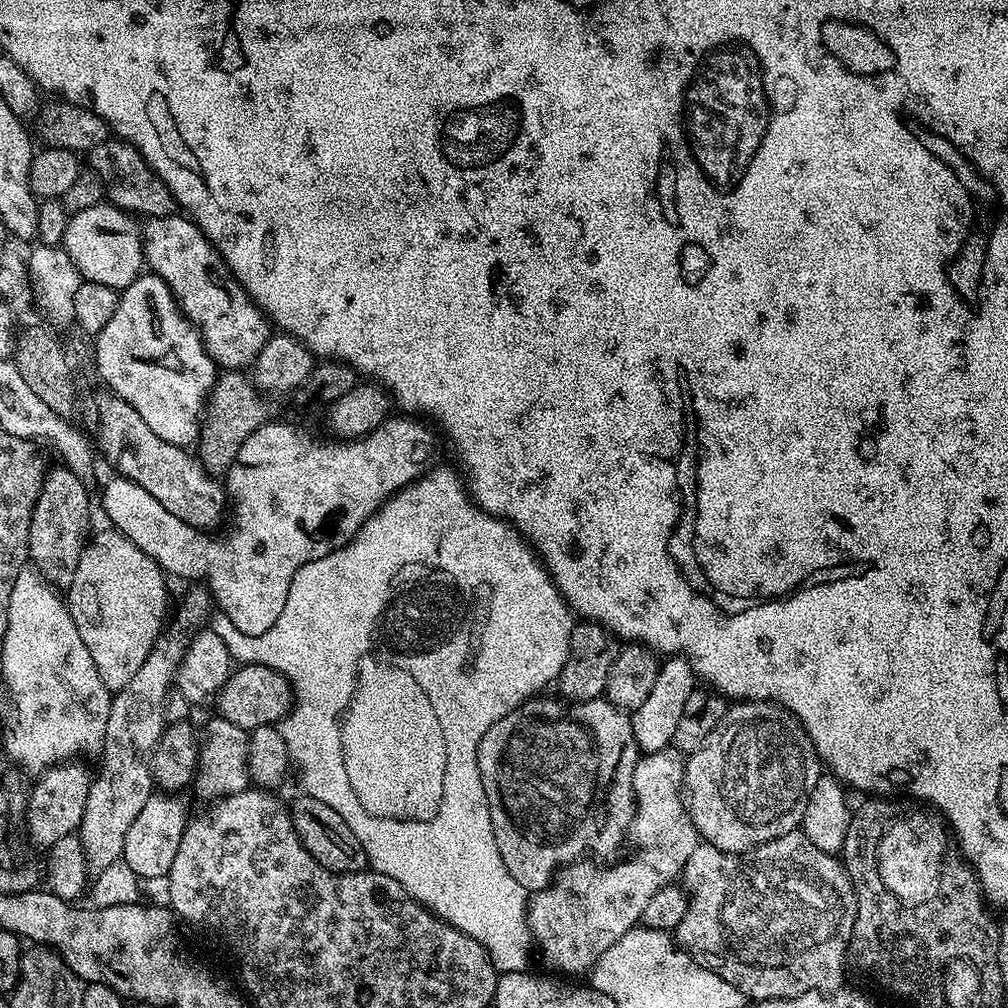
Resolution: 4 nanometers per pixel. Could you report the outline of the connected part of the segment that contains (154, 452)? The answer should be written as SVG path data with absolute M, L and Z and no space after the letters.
M107 394L96 400L96 436L94 444L99 455L108 459L115 475L132 480L146 494L158 498L174 518L182 518L195 528L216 530L221 527L220 519L226 516L226 488L212 473L207 472L188 448L166 442L142 422L142 414L134 410L121 396Z

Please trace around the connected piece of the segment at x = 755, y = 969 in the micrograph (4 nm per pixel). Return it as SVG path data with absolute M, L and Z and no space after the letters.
M801 830L790 834L782 834L782 838L767 840L766 843L759 844L757 848L751 848L749 852L723 852L702 842L686 861L682 873L682 884L688 893L688 909L682 918L682 922L678 922L678 926L674 930L675 943L693 957L705 958L704 956L712 956L711 967L721 973L724 980L733 984L749 1001L785 1000L786 998L801 996L807 992L827 994L845 987L846 948L843 943L836 944L836 927L840 924L840 940L847 942L856 921L856 891L850 882L843 863L835 855L818 850L817 846L814 846Z

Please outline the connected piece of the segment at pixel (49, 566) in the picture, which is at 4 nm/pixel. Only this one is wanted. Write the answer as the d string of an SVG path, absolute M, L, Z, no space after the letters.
M65 466L47 469L30 522L28 554L31 563L43 574L44 579L60 590L67 590L72 585L78 558L82 558L90 536L88 519L92 516L92 508L88 505L88 498L90 491L70 469Z

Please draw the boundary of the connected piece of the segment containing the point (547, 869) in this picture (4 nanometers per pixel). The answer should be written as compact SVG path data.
M540 694L535 698L529 698L510 714L506 714L482 738L478 746L478 770L486 790L486 802L490 810L490 822L492 823L492 837L498 842L498 854L500 860L506 862L506 870L510 870L510 875L516 879L518 886L525 888L529 894L541 892L549 887L550 881L557 875L561 866L575 864L585 856L595 858L600 862L608 862L619 850L623 840L628 836L631 829L633 814L636 813L636 796L633 794L634 768L640 757L637 740L634 738L631 715L607 700L607 698L597 698L573 703L568 708L560 708L559 699L551 700L550 697Z

